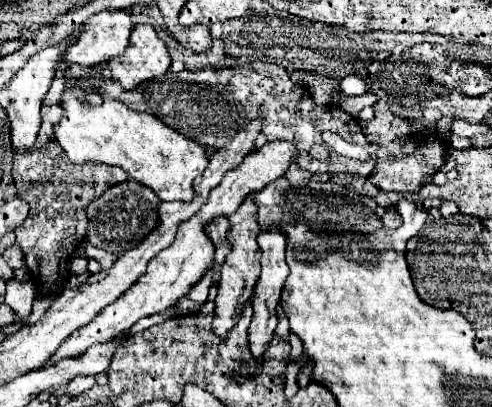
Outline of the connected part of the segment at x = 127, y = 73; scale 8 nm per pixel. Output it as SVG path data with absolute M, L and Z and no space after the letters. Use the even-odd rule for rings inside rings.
M136 24L124 54L112 58L108 68L112 72L112 80L120 82L124 90L134 90L146 80L164 76L170 62L168 48L154 28L150 24Z

